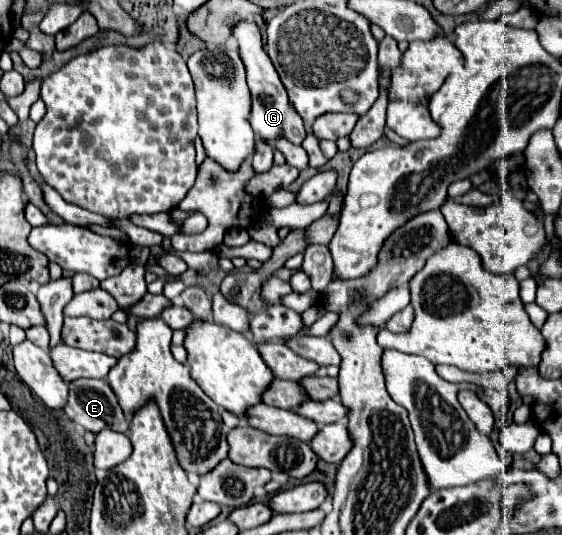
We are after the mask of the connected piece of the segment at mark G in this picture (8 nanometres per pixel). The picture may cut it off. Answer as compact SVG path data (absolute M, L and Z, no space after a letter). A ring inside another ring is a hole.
M244 20L234 28L232 36L238 40L240 58L244 60L246 74L248 74L248 86L252 92L252 120L250 120L250 124L252 124L256 138L260 138L266 144L274 144L278 138L286 138L292 144L300 144L306 136L304 122L298 116L292 102L288 100L286 90L278 78L278 72L274 70L268 54L262 48L262 36L260 36L258 26L254 22Z

